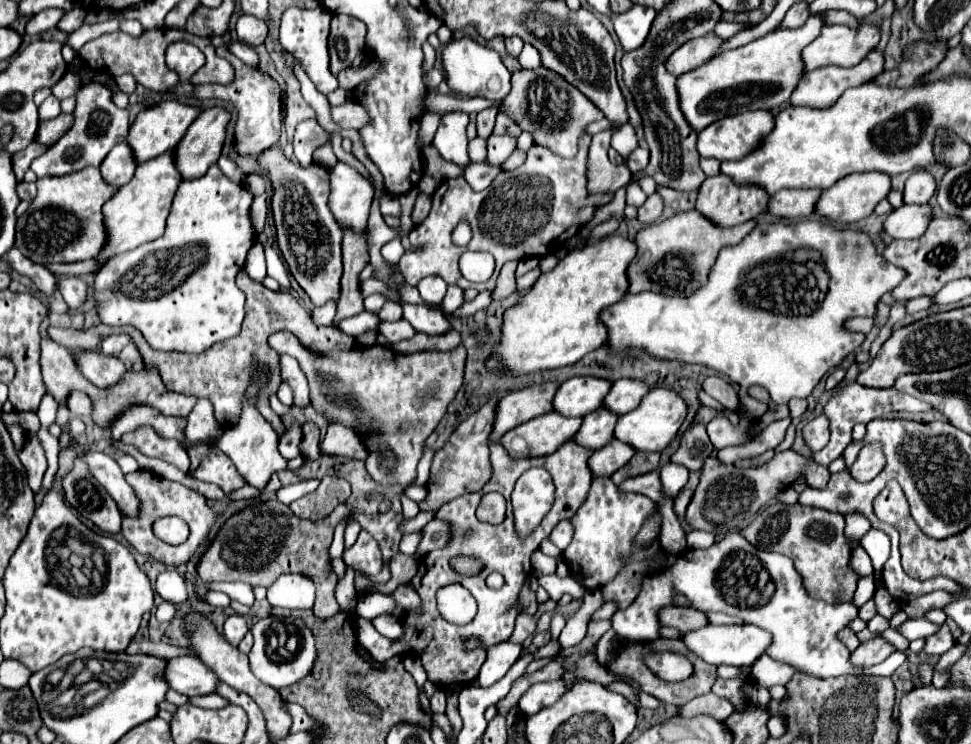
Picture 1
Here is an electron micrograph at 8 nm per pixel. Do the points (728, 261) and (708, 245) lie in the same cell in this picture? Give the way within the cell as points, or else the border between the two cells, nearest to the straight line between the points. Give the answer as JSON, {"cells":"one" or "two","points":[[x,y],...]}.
{"cells":"two","points":[[699,289],[707,284],[709,272],[711,272],[711,268],[715,265],[720,249],[728,245],[737,245],[752,230]]}

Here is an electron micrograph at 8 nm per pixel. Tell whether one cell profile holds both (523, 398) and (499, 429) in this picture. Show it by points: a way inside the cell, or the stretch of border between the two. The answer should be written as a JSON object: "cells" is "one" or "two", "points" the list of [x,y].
{"cells":"one","points":[[507,402]]}

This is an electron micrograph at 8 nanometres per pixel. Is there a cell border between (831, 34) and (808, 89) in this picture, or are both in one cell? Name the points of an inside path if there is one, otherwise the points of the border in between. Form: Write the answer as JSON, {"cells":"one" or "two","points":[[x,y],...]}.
{"cells":"two","points":[[803,72],[810,72],[830,65],[845,68],[853,67],[858,65],[870,51],[876,48]]}

